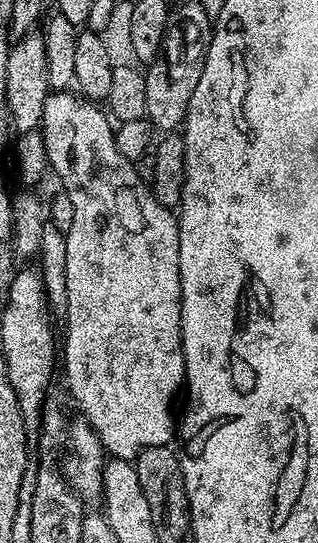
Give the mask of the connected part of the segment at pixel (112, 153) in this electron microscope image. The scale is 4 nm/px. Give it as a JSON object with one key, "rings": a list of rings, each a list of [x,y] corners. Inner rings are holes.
{"rings":[[[53,90],[43,106],[39,131],[47,146],[47,158],[52,175],[61,179],[60,186],[70,198],[74,207],[71,228],[65,233],[67,242],[67,302],[63,319],[65,319],[65,340],[63,336],[63,368],[65,364],[65,384],[82,412],[84,423],[97,431],[101,447],[110,457],[132,461],[147,447],[172,445],[175,440],[175,412],[173,416],[173,399],[178,399],[185,383],[185,359],[181,349],[181,283],[179,282],[179,226],[174,209],[163,207],[153,196],[153,189],[137,173],[134,161],[129,160],[116,146],[114,125],[98,105],[84,95],[73,90]]]}

